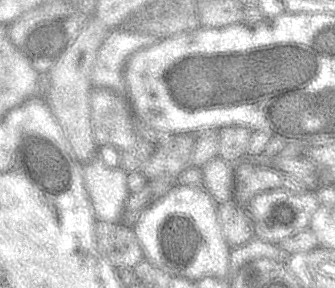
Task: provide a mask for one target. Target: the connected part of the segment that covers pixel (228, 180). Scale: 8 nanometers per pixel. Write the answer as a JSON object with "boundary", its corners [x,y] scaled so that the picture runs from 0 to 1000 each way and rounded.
{"boundary":[[[654,542],[600,580],[618,660],[651,712],[696,698],[701,580]]]}

